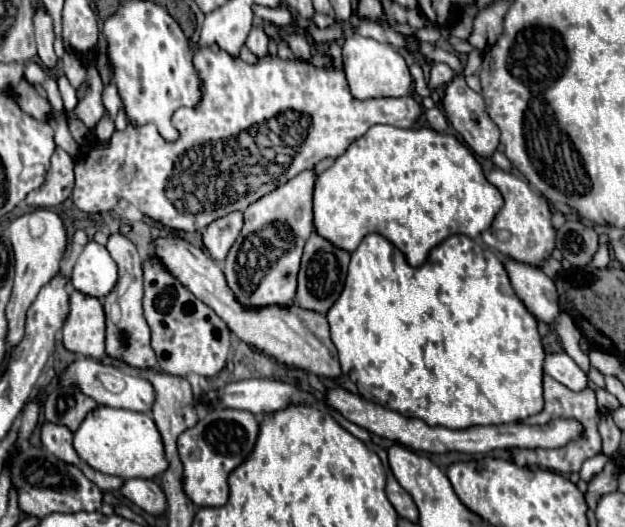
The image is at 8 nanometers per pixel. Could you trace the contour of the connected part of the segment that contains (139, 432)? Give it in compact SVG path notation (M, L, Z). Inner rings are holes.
M97 407L85 417L85 423L73 435L73 447L79 457L89 463L93 469L117 475L121 479L155 479L161 477L167 469L167 459L163 451L161 435L147 413L113 409L113 407Z

